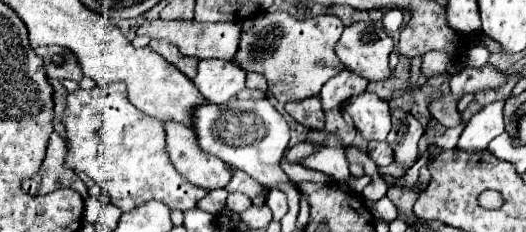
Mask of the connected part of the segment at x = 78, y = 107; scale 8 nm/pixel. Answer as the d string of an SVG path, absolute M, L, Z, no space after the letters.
M122 82L92 90L78 88L68 94L62 124L66 128L66 160L64 166L74 172L84 172L102 190L108 190L112 204L122 212L132 210L148 200L158 200L172 210L188 210L198 204L208 190L194 186L172 166L166 152L166 136L162 122L142 114L126 98Z

